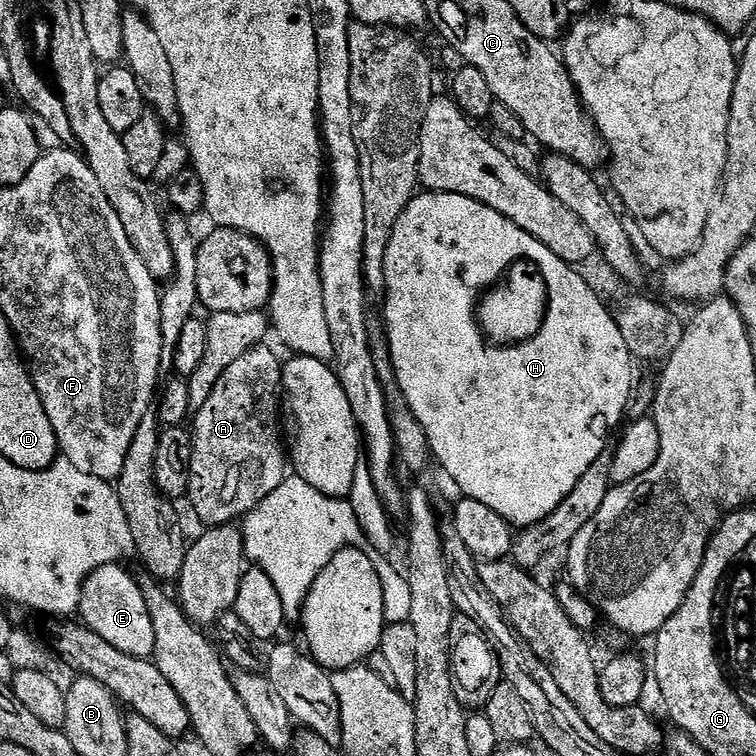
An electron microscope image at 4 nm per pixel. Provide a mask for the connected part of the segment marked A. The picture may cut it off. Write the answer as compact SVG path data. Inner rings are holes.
M267 343L246 350L218 378L210 398L195 413L192 469L188 496L205 525L231 524L253 512L290 472L290 456L282 435L284 364Z

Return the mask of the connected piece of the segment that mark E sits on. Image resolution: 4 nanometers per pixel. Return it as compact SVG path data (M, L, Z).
M119 563L103 564L92 572L84 584L84 601L80 603L79 615L83 623L95 630L102 638L106 638L110 646L134 658L146 660L155 657L154 622L146 606L144 591L140 588L139 579L135 575L132 577Z

